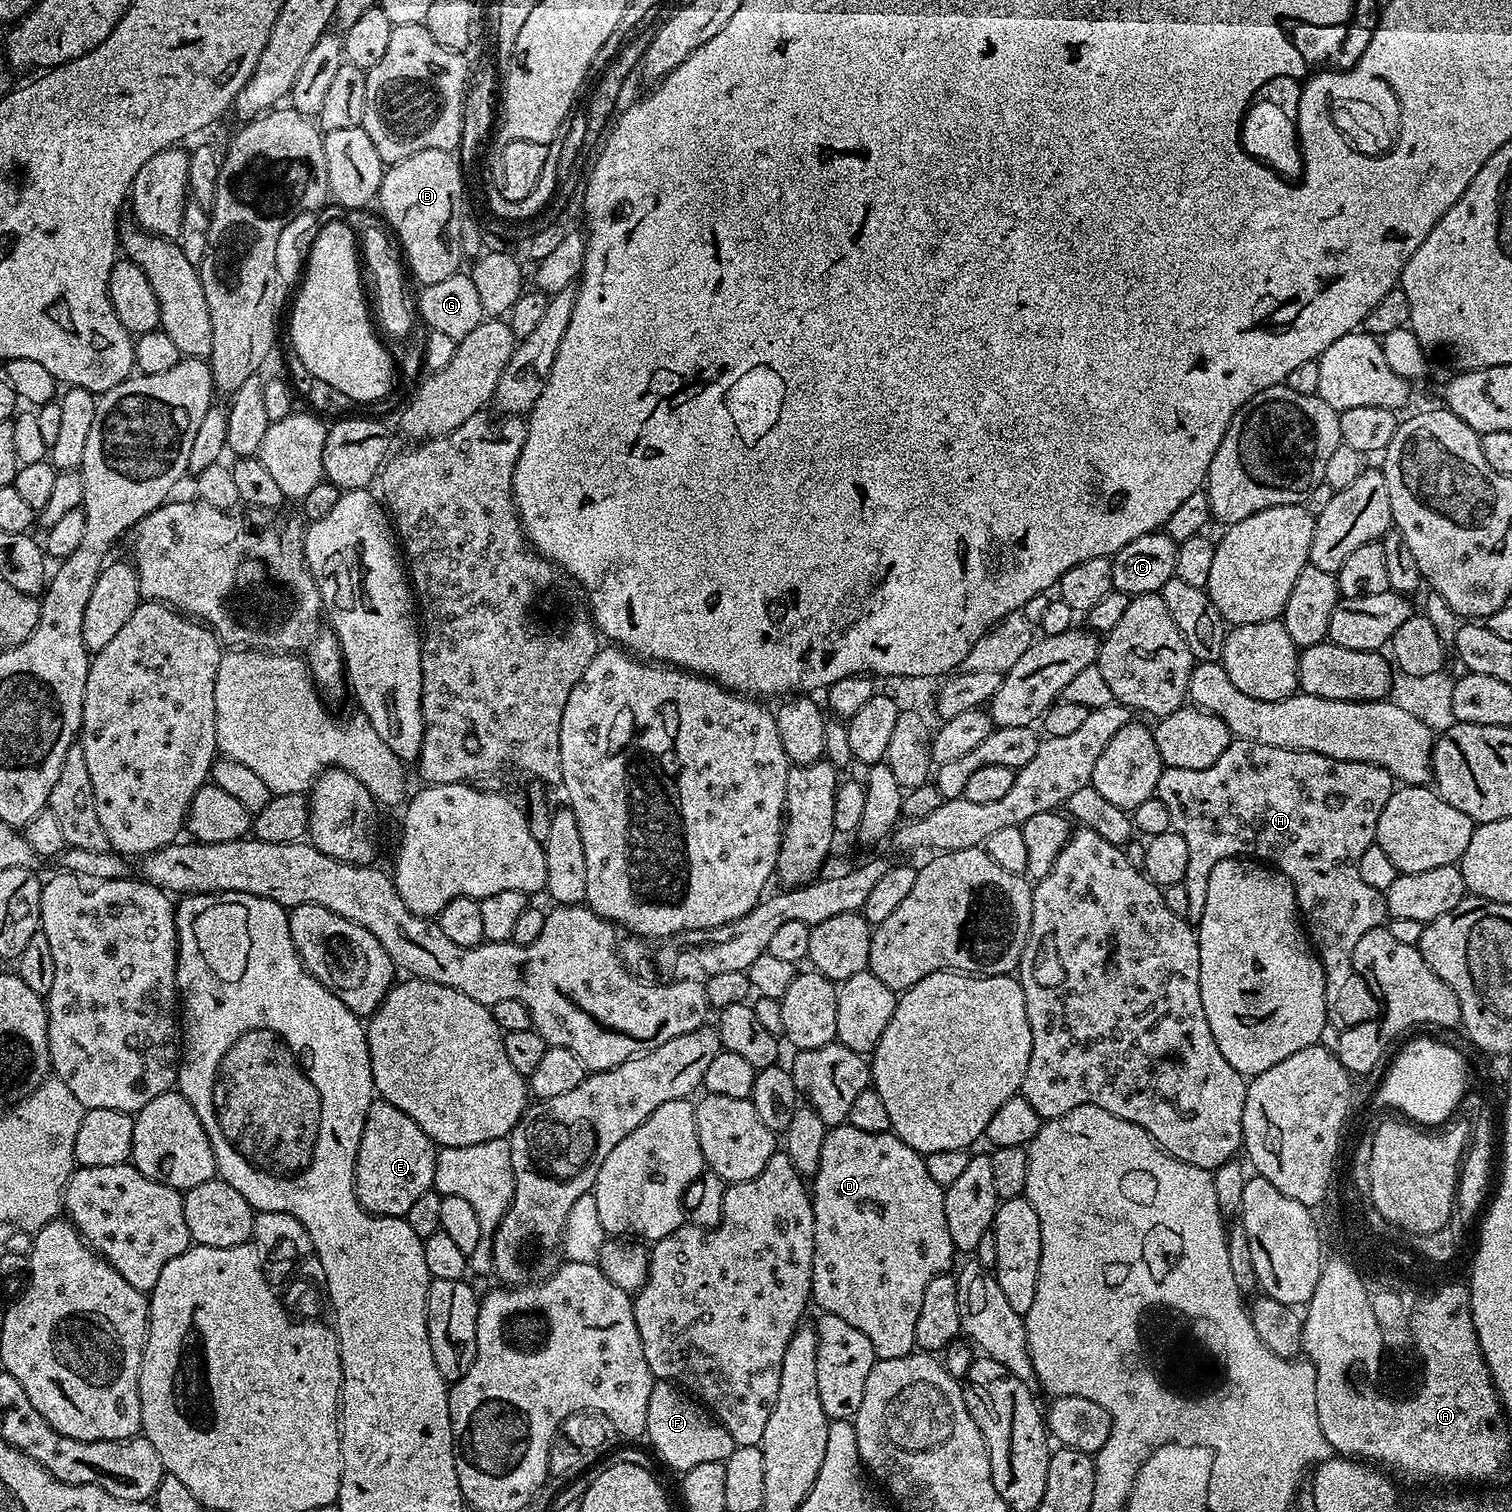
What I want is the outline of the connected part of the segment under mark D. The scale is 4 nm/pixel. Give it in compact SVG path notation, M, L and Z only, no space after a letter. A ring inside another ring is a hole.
M847 1122L829 1127L822 1142L822 1158L820 1169L810 1180L810 1195L814 1210L814 1262L812 1263L812 1300L820 1307L821 1313L829 1312L845 1322L850 1322L854 1330L862 1330L866 1338L870 1338L870 1346L874 1346L877 1360L886 1358L902 1358L912 1355L916 1348L914 1329L918 1327L918 1314L922 1310L922 1294L926 1294L926 1286L936 1276L943 1276L949 1271L954 1257L950 1230L946 1226L946 1210L944 1209L944 1189L930 1178L926 1171L926 1162L921 1153L916 1152L906 1142L902 1142L891 1131L870 1132L858 1130L858 1126Z

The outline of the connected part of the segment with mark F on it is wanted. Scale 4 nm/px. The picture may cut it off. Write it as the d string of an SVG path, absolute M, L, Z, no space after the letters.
M671 1382L653 1383L650 1407L646 1410L646 1426L646 1440L652 1443L653 1450L670 1467L677 1468L677 1473L680 1474L688 1472L694 1466L702 1466L702 1462L728 1460L732 1451L738 1447L715 1416Z

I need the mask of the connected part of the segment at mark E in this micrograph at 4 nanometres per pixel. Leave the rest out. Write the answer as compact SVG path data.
M377 1099L366 1114L356 1155L356 1197L376 1216L407 1217L410 1206L433 1187L437 1145L398 1106Z

